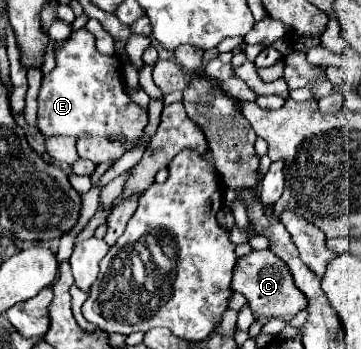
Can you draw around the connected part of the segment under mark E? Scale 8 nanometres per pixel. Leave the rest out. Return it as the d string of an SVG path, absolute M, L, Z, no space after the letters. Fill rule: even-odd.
M78 29L74 35L56 49L56 67L42 77L42 87L38 95L38 129L46 137L52 135L70 135L76 139L78 155L82 159L90 159L92 163L100 165L106 161L118 161L124 153L120 151L120 143L126 147L136 147L144 137L144 129L148 125L148 109L136 105L124 91L122 83L122 61L118 55L102 55L96 49L94 35L88 29ZM120 133L122 141L108 141L108 135Z

